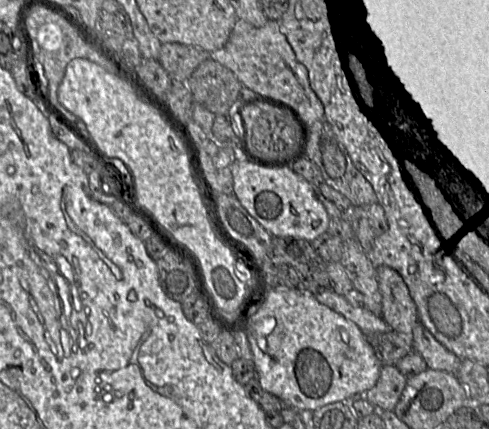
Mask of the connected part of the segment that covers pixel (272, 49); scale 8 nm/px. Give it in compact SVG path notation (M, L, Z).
M238 19L226 44L209 57L230 69L241 84L255 93L280 99L294 107L310 126L324 122L322 103L312 90L306 68L296 59L278 21L256 27Z

